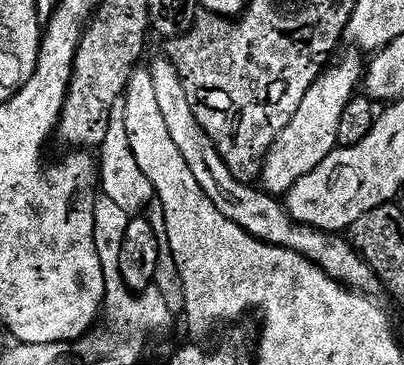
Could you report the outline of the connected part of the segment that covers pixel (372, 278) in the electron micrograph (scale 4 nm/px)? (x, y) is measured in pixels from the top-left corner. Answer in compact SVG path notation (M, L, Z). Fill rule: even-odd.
M160 55L160 58L150 64L148 70L154 82L154 95L157 96L162 119L165 120L166 128L169 129L178 151L182 151L186 167L190 167L194 179L198 179L198 187L206 191L206 199L210 199L210 203L214 203L214 207L218 207L218 211L222 211L222 215L226 215L230 223L238 223L238 227L254 235L254 239L302 255L341 285L349 286L365 295L375 294L375 289L378 289L376 272L360 258L359 253L353 249L351 240L334 233L321 233L319 229L298 223L286 212L281 202L280 205L276 202L279 200L273 194L255 184L234 179L230 167L226 167L214 143L210 141L210 136L206 135L206 131L194 117L194 112L190 111L185 88L182 87L182 81L172 61Z

